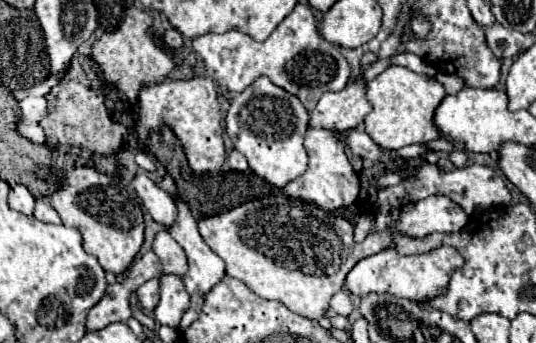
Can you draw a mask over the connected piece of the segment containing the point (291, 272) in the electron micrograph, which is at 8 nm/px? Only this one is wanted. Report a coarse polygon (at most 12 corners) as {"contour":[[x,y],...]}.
{"contour":[[426,197],[390,229],[302,199],[200,219],[204,243],[256,295],[318,321],[360,259],[398,237],[456,233]]}

